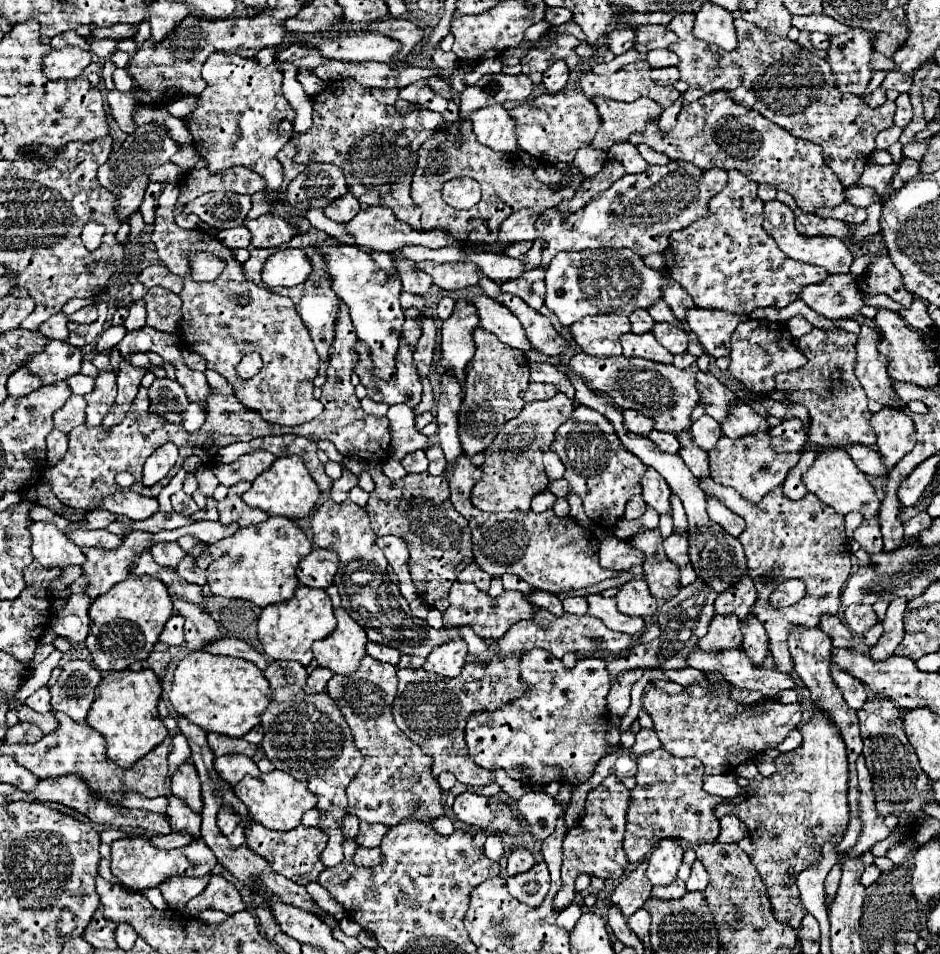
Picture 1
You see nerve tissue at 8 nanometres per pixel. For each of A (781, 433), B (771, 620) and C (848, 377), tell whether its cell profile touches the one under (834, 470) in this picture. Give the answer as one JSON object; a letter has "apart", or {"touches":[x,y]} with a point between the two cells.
{"A":"apart","B":{"touches":[826,504]},"C":{"touches":[832,448]}}

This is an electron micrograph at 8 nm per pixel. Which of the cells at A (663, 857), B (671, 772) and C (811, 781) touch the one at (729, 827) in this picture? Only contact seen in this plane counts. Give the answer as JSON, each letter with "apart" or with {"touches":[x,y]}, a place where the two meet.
{"A":"apart","B":{"touches":[720,829]},"C":{"touches":[739,820]}}

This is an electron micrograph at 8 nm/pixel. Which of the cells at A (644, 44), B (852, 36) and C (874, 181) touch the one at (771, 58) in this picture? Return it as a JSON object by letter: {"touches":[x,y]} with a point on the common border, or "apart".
{"A":{"touches":[674,33]},"B":{"touches":[836,84]},"C":{"touches":[861,173]}}

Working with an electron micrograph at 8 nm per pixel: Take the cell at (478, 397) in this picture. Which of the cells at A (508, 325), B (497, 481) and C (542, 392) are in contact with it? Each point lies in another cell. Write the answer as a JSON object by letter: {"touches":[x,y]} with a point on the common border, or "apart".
{"A":{"touches":[500,340]},"B":{"touches":[502,426]},"C":{"touches":[522,392]}}

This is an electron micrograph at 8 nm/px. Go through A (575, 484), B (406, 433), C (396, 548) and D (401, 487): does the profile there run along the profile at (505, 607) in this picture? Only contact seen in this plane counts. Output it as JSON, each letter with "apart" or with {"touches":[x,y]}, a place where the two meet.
{"A":"apart","B":"apart","C":"apart","D":{"touches":[448,596]}}

